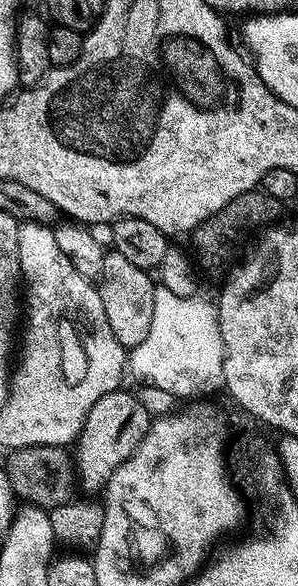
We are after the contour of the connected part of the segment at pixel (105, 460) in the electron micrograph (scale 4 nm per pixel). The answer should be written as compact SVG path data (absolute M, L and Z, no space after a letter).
M124 388L117 389L114 393L105 393L91 407L87 419L81 428L75 442L75 459L79 472L79 485L86 489L86 494L93 495L96 491L104 490L105 484L111 479L113 472L128 459L135 447L143 443L143 435L147 435L151 424L151 415L147 407L137 397L136 392L125 393Z

